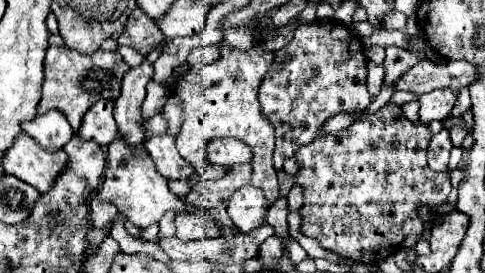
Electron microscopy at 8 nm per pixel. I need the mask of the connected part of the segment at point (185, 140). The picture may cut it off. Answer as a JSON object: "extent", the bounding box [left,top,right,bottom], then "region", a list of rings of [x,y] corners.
{"extent":[172,44,278,206],"region":[[[220,44],[220,58],[214,64],[190,66],[188,74],[172,86],[172,94],[178,98],[184,110],[184,122],[176,136],[176,148],[180,156],[194,168],[202,170],[208,160],[206,146],[216,138],[236,138],[248,144],[254,152],[252,158],[252,186],[260,188],[272,206],[278,198],[278,178],[272,162],[274,130],[264,118],[258,102],[258,88],[274,62],[272,50],[250,48],[238,50]]]}

